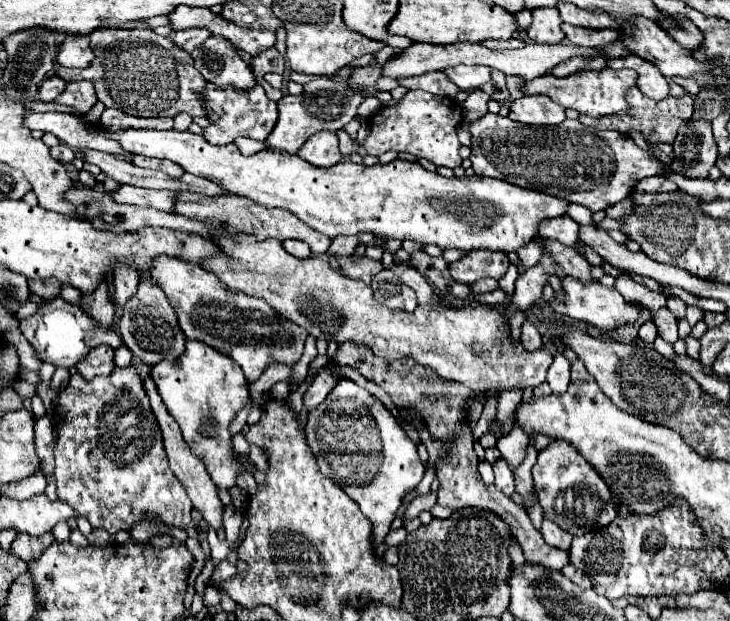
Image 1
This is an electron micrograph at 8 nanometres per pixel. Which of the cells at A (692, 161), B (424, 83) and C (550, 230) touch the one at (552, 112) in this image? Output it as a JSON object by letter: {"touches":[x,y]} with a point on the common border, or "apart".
{"A":"apart","B":"apart","C":"apart"}

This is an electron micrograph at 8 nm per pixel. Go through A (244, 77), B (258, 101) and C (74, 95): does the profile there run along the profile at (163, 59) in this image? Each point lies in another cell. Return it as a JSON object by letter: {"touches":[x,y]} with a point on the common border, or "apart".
{"A":{"touches":[196,68]},"B":{"touches":[202,100]},"C":{"touches":[91,83]}}

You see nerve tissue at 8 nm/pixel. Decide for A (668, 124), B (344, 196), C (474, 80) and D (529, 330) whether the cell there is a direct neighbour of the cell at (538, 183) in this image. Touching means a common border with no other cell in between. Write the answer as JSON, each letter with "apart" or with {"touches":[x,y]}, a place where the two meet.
{"A":{"touches":[612,129]},"B":{"touches":[523,187]},"C":"apart","D":"apart"}

